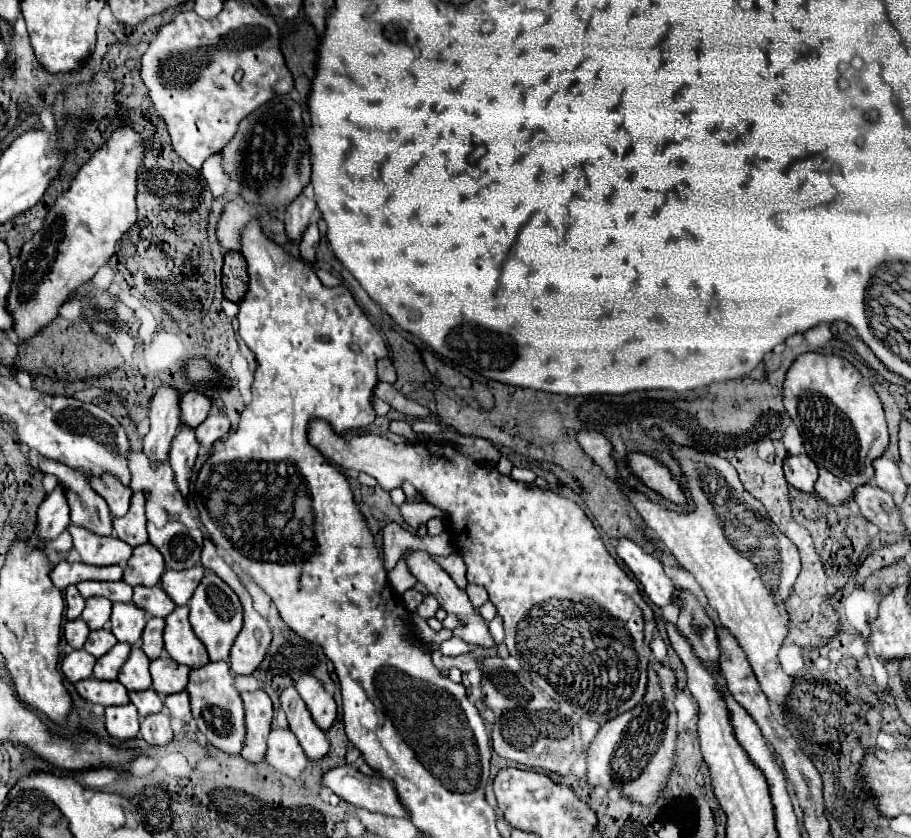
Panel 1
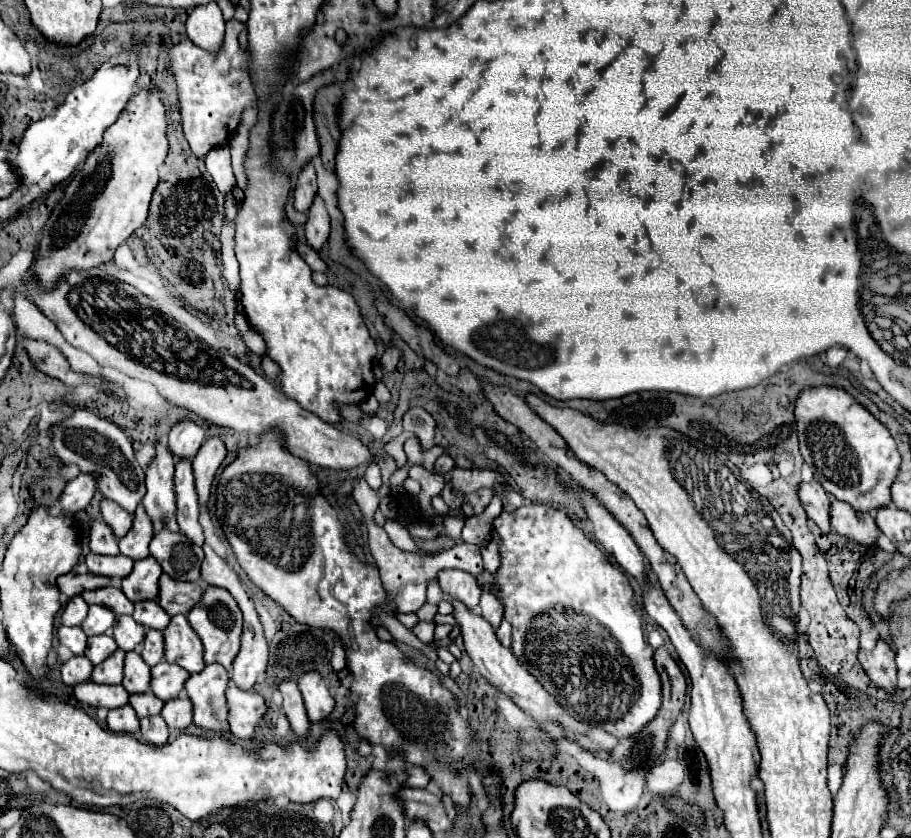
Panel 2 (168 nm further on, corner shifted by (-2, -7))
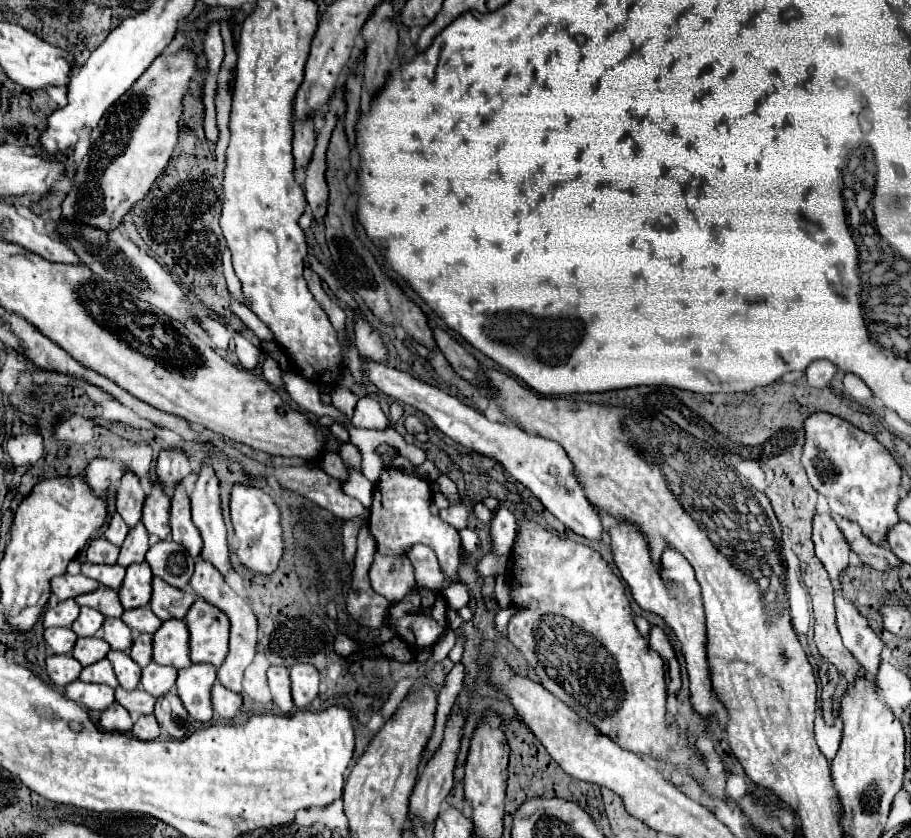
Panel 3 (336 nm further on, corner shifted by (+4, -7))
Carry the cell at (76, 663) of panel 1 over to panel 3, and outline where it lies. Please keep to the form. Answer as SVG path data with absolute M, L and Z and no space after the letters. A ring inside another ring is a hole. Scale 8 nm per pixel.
M53 654L53 656L47 656L45 668L47 668L49 678L57 686L67 686L67 684L75 682L79 678L81 670L83 670L83 666L71 654L63 654L63 656Z

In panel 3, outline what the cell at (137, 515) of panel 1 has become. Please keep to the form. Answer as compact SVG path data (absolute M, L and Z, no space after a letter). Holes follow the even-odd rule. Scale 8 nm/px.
M139 522L137 526L133 526L121 546L121 552L119 552L119 560L117 564L119 566L129 566L129 564L135 564L135 562L143 562L145 560L145 552L149 548L149 536L147 536L147 530L145 526Z

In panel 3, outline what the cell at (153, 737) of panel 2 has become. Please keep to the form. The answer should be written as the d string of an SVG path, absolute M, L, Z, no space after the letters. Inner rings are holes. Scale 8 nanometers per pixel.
M139 716L133 724L133 736L139 740L155 740L159 738L159 724L153 716Z

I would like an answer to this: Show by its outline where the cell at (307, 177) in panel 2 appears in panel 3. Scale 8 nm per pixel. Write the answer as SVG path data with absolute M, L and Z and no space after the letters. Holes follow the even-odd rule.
M303 120L295 122L293 126L293 156L295 156L295 168L303 170L311 162L311 154L315 148L315 138L313 138L313 120Z

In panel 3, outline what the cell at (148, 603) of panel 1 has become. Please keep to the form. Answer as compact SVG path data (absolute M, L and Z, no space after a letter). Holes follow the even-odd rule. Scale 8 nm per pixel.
M141 606L139 610L125 610L121 620L131 628L131 630L137 630L137 632L149 632L149 634L155 634L161 626L161 620L149 610L149 606Z

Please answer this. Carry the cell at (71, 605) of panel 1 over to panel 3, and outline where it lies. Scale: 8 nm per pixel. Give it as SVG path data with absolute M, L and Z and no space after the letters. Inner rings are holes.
M75 600L59 602L55 608L49 608L43 616L43 626L71 626L79 616L79 604Z

